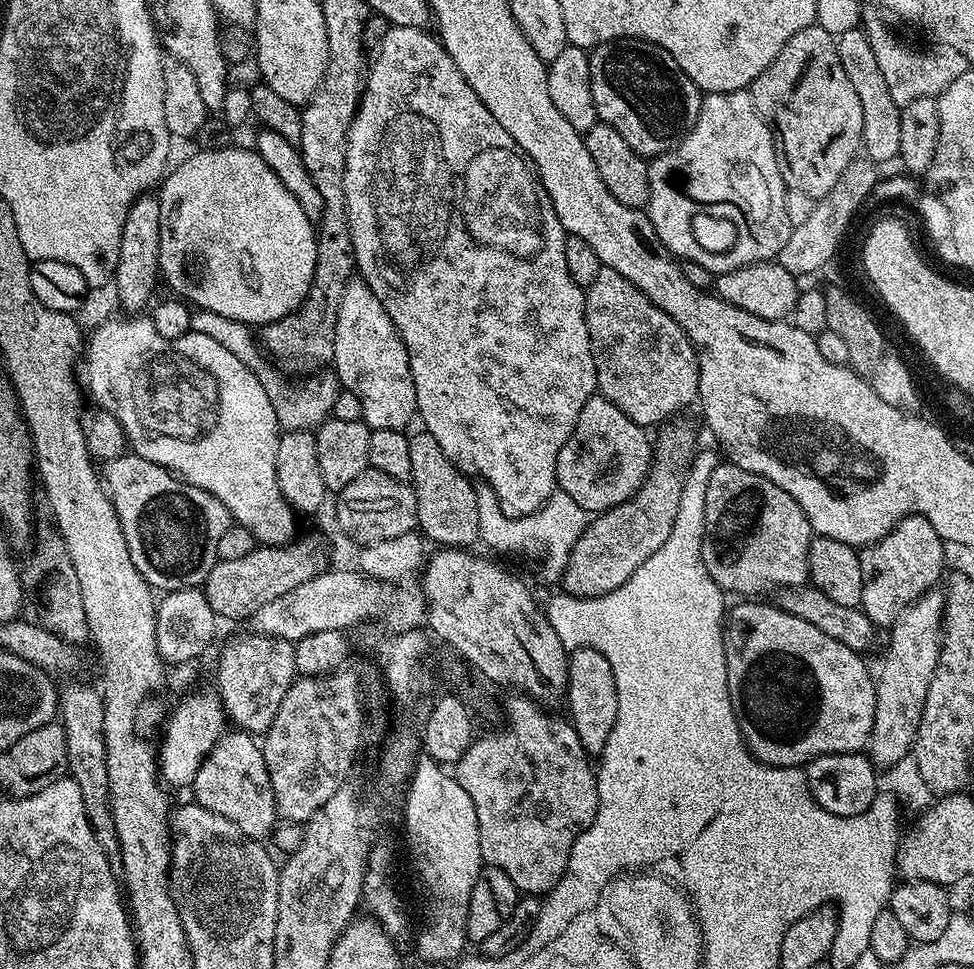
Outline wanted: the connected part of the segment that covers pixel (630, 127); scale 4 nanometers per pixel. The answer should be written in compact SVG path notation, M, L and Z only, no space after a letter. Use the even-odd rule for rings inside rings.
M611 40L591 49L590 90L594 94L594 106L601 124L614 126L622 138L634 150L645 158L655 158L675 148L698 122L700 117L700 87L694 83L670 58L670 54L662 46L651 44L648 40Z

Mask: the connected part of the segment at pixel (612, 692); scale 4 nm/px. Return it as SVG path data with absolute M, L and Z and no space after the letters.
M593 648L575 649L567 657L566 667L568 669L567 719L571 720L574 730L578 734L578 742L584 747L585 753L589 757L592 755L592 758L599 757L610 738L610 730L614 730L614 718L618 718L618 690L614 686L614 672L610 670L610 662L606 662L606 658L602 658L602 654L598 654L598 650Z

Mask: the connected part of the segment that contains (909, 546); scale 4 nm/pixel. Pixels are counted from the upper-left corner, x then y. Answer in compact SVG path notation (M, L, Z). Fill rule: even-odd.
M904 516L881 540L875 540L873 544L859 549L862 570L860 607L872 624L895 624L913 602L922 599L927 592L933 591L941 583L945 575L944 548L946 549L945 541L940 539L938 530L934 530L934 526L926 522L926 518Z

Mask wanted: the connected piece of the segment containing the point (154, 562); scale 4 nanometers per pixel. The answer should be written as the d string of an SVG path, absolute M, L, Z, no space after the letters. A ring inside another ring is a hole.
M125 454L107 461L102 468L104 488L118 514L122 534L126 534L126 546L130 550L130 562L142 574L146 583L161 593L177 592L183 588L200 588L210 570L216 565L218 542L222 534L234 523L232 515L206 490L186 483L170 470L135 454Z

